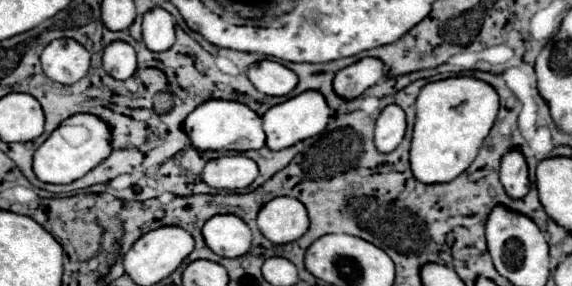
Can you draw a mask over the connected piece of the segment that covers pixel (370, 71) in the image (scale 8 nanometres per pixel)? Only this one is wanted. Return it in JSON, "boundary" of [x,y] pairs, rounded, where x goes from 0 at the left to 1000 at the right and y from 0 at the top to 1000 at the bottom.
{"boundary":[[[631,203],[628,217],[589,252],[582,301],[596,343],[621,343],[635,329],[645,301],[673,273],[670,217],[663,203]]]}

